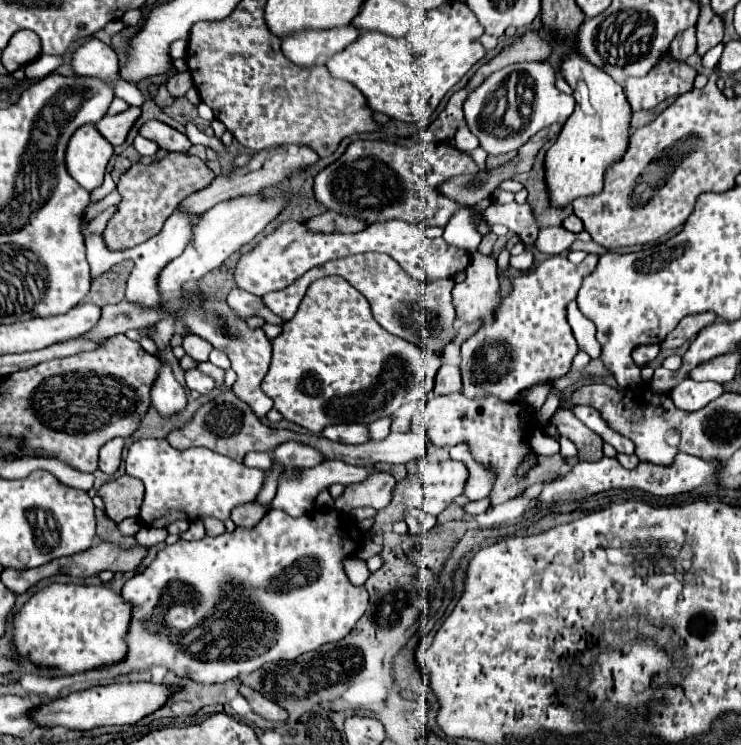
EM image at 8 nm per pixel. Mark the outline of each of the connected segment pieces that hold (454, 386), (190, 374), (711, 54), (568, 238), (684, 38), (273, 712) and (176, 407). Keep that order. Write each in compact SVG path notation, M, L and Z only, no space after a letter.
M442 365L436 373L436 383L434 383L434 393L436 395L448 395L454 391L460 391L462 381L460 381L460 369L456 365Z
M190 369L190 371L186 371L186 387L198 391L200 395L210 395L216 387L216 381L208 375L202 375L200 371Z
M718 43L716 47L712 47L712 49L702 57L702 65L704 65L706 71L712 71L712 67L718 63L718 59L720 59L720 55L722 55L722 49L724 49L724 45Z
M546 227L540 231L540 235L536 239L536 249L546 255L560 255L560 253L566 253L576 239L590 241L591 236L585 230L576 235L564 227Z
M692 27L692 29L680 33L680 35L672 41L672 45L670 45L670 49L668 49L668 55L670 55L674 61L686 61L694 51L696 51L696 37L694 37L694 27Z
M240 685L238 691L240 691L242 697L246 697L246 701L248 701L250 707L252 707L252 711L258 713L260 717L264 717L264 719L268 719L268 721L286 721L286 719L288 719L288 713L286 713L282 707L278 707L274 701L270 701L270 699L266 699L266 697L262 697L260 693L252 691L250 687Z
M162 361L162 369L160 375L156 379L156 383L152 385L152 405L156 407L156 411L168 419L180 411L186 409L188 399L186 399L186 391L184 387L174 379L170 367Z

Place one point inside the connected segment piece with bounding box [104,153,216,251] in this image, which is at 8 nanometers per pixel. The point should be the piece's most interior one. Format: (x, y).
(150, 193)

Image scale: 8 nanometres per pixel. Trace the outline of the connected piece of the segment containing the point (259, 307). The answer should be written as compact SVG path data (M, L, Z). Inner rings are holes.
M238 287L232 289L226 301L228 301L230 309L234 309L236 315L238 315L242 321L246 321L246 319L252 317L252 315L258 315L258 317L262 317L266 323L274 323L274 325L282 325L282 323L284 323L280 317L272 315L272 311L268 311L268 309L264 307L264 303L262 303L260 297L252 295L252 293L244 291L244 289L238 289Z

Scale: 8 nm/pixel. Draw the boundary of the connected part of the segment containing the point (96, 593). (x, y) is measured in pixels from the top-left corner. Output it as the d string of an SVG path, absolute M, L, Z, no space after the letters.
M52 583L46 589L40 589L36 595L30 597L30 601L14 615L14 643L20 657L30 657L30 661L36 663L36 667L44 669L44 673L54 675L72 675L72 673L84 673L92 671L104 665L118 663L118 659L124 659L126 643L124 643L124 631L128 631L128 619L130 619L130 605L122 601L120 593L110 591L104 585L62 585Z

